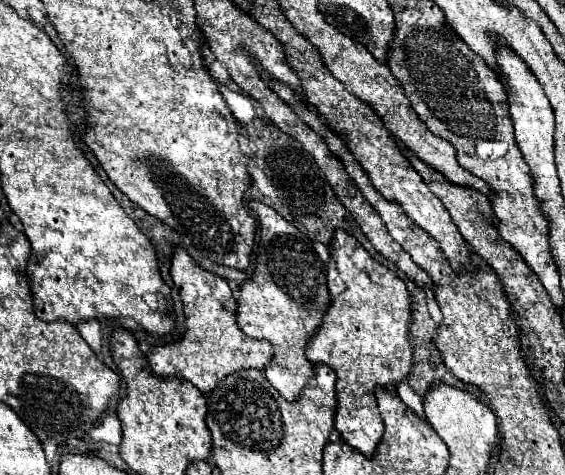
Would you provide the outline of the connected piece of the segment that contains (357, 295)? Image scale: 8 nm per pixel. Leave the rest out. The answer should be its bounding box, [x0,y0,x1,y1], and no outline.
[306,229,412,459]

